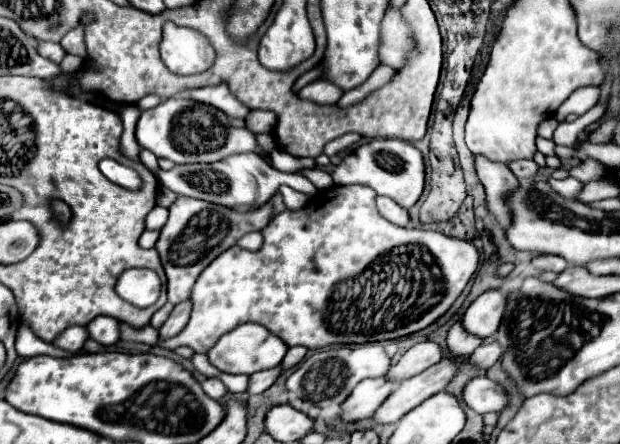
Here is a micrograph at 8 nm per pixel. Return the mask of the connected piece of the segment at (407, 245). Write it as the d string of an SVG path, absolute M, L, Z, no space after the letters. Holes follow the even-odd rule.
M362 184L332 186L320 192L300 210L284 210L264 228L264 244L260 250L248 252L236 244L202 270L192 288L194 308L190 322L180 334L172 338L160 338L158 330L150 324L144 328L134 328L126 322L120 322L120 340L142 344L146 344L146 340L162 340L160 346L168 350L190 346L194 352L206 354L226 332L232 332L244 322L256 322L280 336L288 346L306 346L316 350L330 344L396 340L430 326L448 312L476 272L478 250L474 244L460 238L452 238L434 230L400 228L388 222L376 208L376 196L378 194L372 188ZM372 266L374 286L354 286L352 282L360 274L370 272Z

